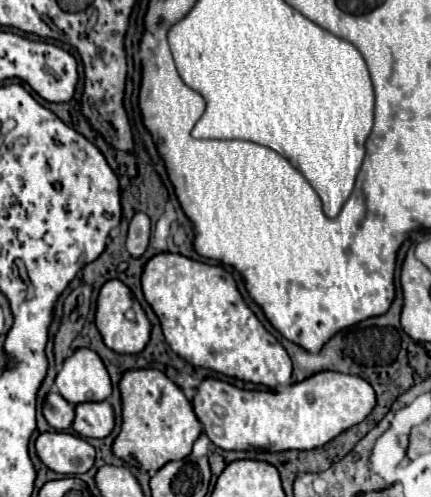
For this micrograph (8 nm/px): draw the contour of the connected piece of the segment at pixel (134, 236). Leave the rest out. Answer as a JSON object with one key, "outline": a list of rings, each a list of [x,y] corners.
{"outline":[[[136,212],[128,226],[128,238],[126,248],[132,256],[142,256],[148,246],[148,238],[142,238],[142,212]]]}

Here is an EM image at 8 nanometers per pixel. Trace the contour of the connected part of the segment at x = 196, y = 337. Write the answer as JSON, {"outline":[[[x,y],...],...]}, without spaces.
{"outline":[[[160,252],[144,264],[142,290],[162,324],[166,342],[190,364],[268,388],[288,384],[292,362],[286,350],[260,324],[242,300],[234,278],[220,266]]]}

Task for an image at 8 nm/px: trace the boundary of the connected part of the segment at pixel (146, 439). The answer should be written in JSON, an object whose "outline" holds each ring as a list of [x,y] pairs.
{"outline":[[[136,368],[126,370],[118,382],[122,398],[122,428],[112,442],[112,454],[126,464],[156,474],[166,462],[182,460],[190,454],[192,444],[202,432],[190,400],[160,370]]]}

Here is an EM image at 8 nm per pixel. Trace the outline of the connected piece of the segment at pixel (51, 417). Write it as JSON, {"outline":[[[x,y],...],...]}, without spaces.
{"outline":[[[50,390],[42,406],[42,414],[54,430],[66,430],[74,420],[74,406],[68,404],[68,400],[64,400],[56,390]]]}

